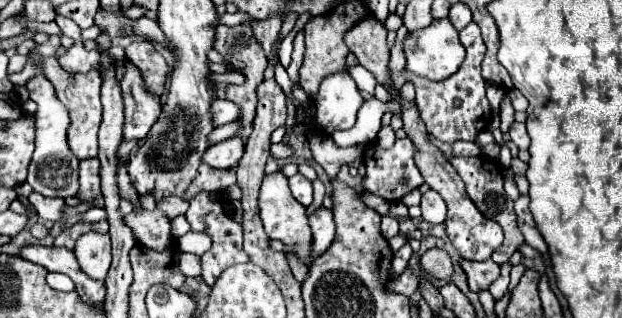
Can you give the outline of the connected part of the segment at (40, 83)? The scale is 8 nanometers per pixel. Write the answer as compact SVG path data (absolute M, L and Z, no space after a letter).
M37 73L27 81L29 97L39 105L37 107L37 139L35 139L35 153L29 165L27 183L33 187L33 191L45 195L45 197L69 197L75 195L79 189L79 177L77 177L77 165L79 159L69 151L67 145L67 125L69 125L69 113L67 109L57 101L53 85L43 73Z

